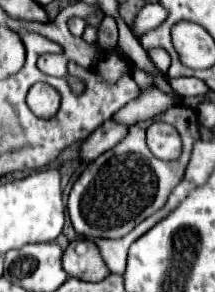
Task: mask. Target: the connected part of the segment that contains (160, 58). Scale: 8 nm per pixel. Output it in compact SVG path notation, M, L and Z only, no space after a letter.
M161 47L149 49L149 57L151 57L151 61L157 65L157 69L161 69L163 73L167 73L167 69L169 69L169 65L171 65L171 57L169 57L169 53L167 53L165 49L161 49Z

